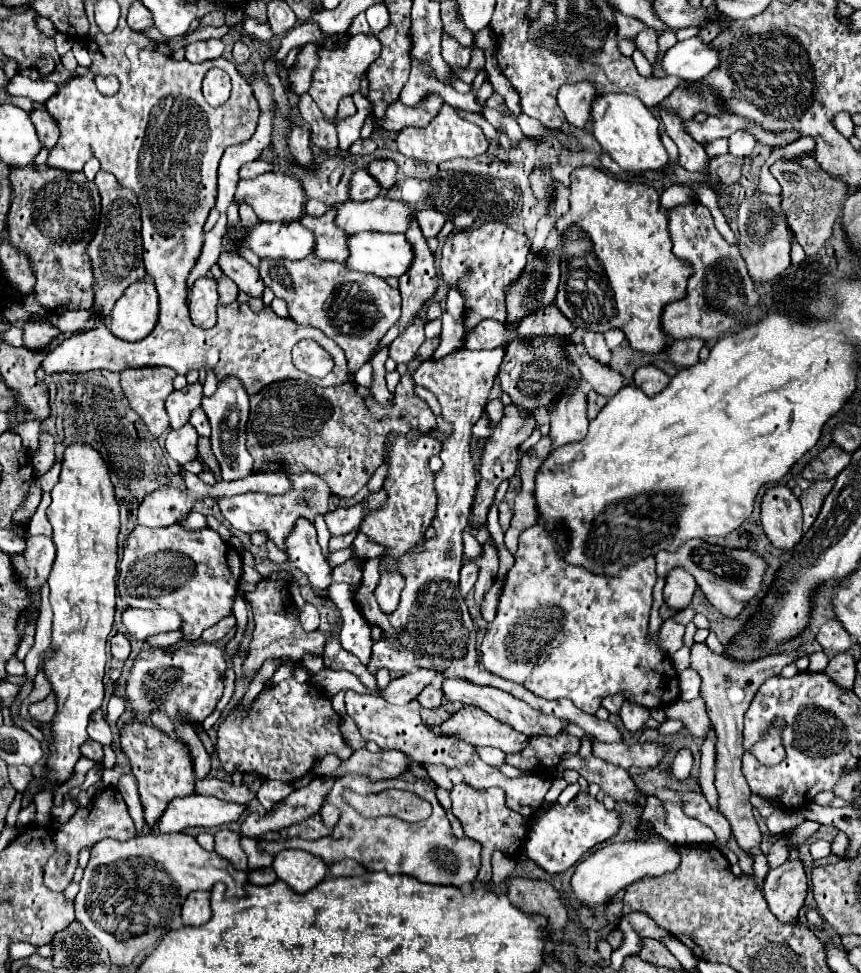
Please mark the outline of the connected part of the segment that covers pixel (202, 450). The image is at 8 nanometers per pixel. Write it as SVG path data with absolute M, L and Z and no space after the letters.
M200 437L200 439L198 439L198 457L200 457L200 461L214 473L214 477L216 477L216 481L218 481L218 477L220 477L220 467L216 465L216 461L214 461L214 457L212 457L212 449L210 449L210 439L208 439L208 437Z

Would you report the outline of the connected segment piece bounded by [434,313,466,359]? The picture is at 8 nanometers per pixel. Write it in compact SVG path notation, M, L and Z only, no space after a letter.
M444 313L442 315L442 341L438 345L438 351L434 355L434 359L440 359L448 353L452 353L452 349L458 349L464 345L464 335L466 335L466 327L464 327L464 317L462 319L454 319L452 315Z

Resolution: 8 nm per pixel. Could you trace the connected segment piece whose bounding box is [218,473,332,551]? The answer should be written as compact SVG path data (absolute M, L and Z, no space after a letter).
M302 473L301 475L288 474L294 490L282 495L268 495L268 493L244 493L244 495L236 495L230 499L218 499L220 511L226 517L226 521L242 531L242 533L266 533L268 541L272 541L278 549L286 551L286 543L284 539L292 533L294 525L298 519L308 519L310 523L314 523L316 515L326 515L328 511L328 499L332 495L332 491L328 489L326 481L320 479L316 473Z

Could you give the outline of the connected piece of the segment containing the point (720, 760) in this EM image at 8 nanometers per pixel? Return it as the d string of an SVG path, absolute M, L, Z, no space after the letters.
M696 643L692 645L692 669L696 669L702 677L702 697L706 699L706 711L710 721L716 727L716 791L718 791L718 809L720 813L730 821L732 825L732 837L736 839L738 847L752 857L752 849L760 847L762 835L758 829L758 823L752 815L752 805L750 805L750 787L744 781L742 775L742 763L740 757L744 755L744 747L742 747L742 729L744 729L744 713L752 701L752 697L756 695L758 687L774 675L780 675L782 667L792 663L794 659L798 659L800 655L804 655L802 649L792 651L792 653L784 653L784 655L772 655L772 657L762 657L756 661L736 661L730 657L722 657L722 655L714 655L704 643Z

